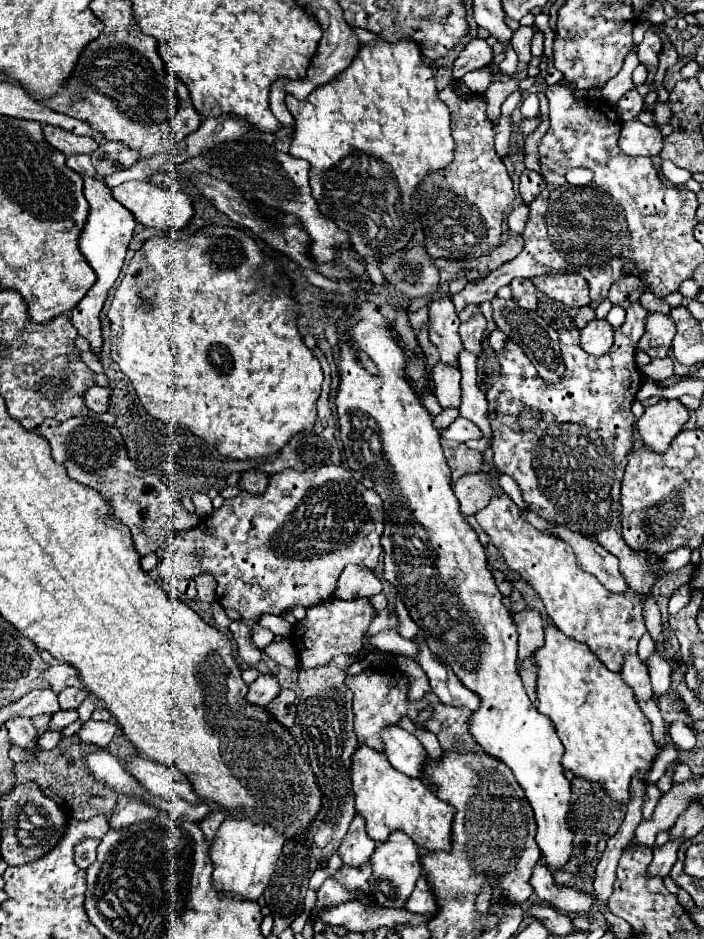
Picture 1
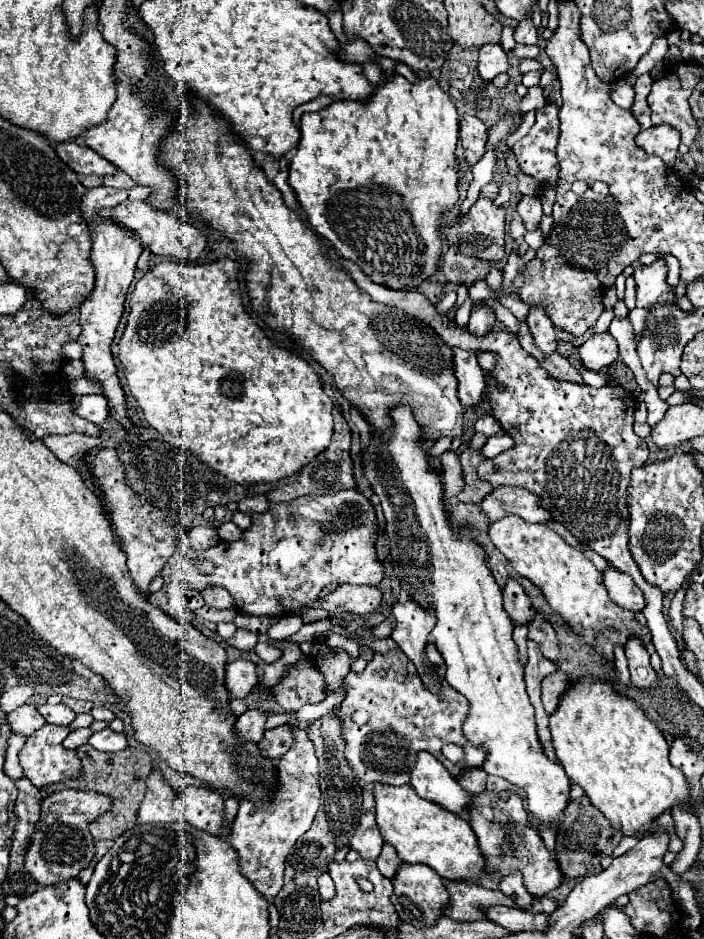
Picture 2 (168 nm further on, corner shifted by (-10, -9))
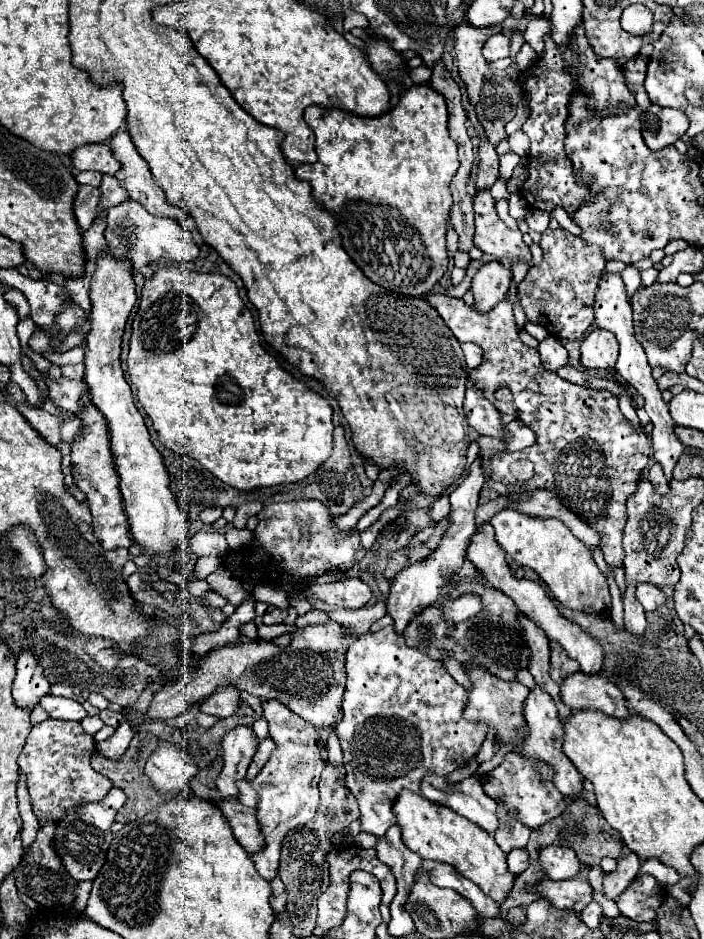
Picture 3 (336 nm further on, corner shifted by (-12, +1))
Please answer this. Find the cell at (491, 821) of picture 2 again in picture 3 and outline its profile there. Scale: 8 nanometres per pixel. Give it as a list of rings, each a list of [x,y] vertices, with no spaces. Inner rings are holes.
[[[549,845],[549,849],[541,851],[539,861],[541,861],[541,867],[545,869],[547,877],[553,881],[573,879],[581,871],[577,855],[573,853],[573,849],[567,849],[567,847]]]

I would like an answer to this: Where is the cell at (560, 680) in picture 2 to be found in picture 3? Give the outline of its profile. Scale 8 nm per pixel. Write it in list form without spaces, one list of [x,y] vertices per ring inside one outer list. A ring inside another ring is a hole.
[[[581,671],[573,673],[573,677],[561,685],[561,699],[573,711],[591,709],[617,719],[629,717],[625,695],[611,679],[603,675],[585,675]]]

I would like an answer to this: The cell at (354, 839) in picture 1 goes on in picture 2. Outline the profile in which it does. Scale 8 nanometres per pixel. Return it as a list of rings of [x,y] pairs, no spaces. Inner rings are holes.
[[[375,653],[373,661],[367,663],[363,673],[353,673],[345,677],[347,681],[347,697],[339,707],[339,715],[343,717],[343,733],[347,741],[347,761],[351,763],[359,785],[363,787],[363,815],[355,835],[351,837],[349,847],[359,853],[361,859],[377,859],[383,847],[381,833],[375,823],[375,807],[373,807],[373,783],[389,783],[389,785],[405,785],[409,783],[411,767],[415,765],[415,755],[419,751],[429,751],[435,755],[447,771],[457,777],[465,769],[483,765],[483,751],[471,747],[467,737],[463,735],[463,721],[467,719],[469,703],[459,695],[459,691],[451,689],[447,683],[441,687],[441,695],[433,695],[423,687],[415,665],[403,657],[403,653],[379,655]],[[447,743],[459,743],[465,747],[465,759],[461,763],[451,763],[441,753],[441,747]]]

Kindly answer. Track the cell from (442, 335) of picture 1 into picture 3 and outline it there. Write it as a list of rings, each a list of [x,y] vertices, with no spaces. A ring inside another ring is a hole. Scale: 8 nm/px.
[[[469,381],[467,383],[467,395],[465,395],[465,413],[469,419],[469,425],[479,433],[493,439],[507,441],[505,425],[501,423],[501,413],[479,393],[479,389]]]

